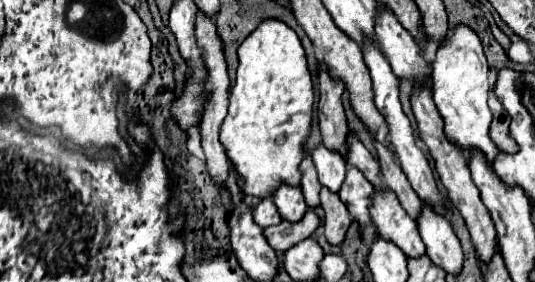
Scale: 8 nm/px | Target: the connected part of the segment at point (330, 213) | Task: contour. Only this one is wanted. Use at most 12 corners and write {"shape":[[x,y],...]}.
{"shape":[[322,187],[324,235],[340,245],[352,217],[336,193]]}

